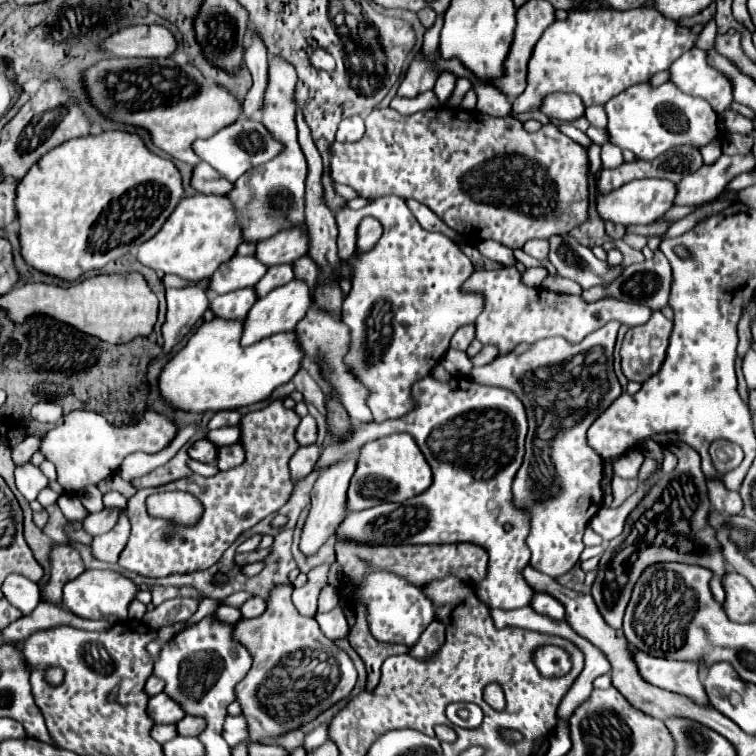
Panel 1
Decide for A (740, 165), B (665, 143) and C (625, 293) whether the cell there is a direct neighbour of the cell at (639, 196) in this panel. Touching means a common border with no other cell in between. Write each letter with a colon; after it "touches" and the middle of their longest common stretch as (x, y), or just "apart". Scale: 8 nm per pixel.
A: touches (676, 195)
B: apart
C: apart

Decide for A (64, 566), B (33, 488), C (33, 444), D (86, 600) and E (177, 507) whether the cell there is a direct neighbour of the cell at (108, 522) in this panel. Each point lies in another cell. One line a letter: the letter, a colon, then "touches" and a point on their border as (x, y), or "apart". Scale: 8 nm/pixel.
A: apart
B: apart
C: apart
D: apart
E: apart

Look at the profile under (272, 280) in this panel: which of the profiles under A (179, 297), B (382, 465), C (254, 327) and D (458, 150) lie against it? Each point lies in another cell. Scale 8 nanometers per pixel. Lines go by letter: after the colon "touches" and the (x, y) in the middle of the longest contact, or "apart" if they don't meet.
A: apart
B: apart
C: touches (276, 288)
D: apart

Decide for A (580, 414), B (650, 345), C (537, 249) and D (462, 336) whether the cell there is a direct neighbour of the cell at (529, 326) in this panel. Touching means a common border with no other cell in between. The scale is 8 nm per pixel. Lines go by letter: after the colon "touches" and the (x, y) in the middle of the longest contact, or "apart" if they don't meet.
A: touches (561, 337)
B: touches (643, 323)
C: apart
D: touches (475, 330)

